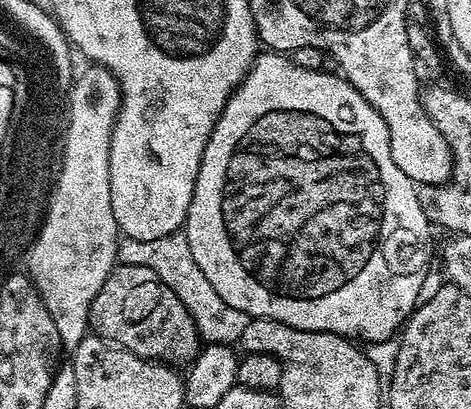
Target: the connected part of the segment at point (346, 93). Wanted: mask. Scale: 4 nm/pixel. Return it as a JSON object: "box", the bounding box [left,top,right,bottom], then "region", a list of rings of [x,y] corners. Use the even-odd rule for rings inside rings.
{"box":[186,53,434,345],"region":[[[262,53],[257,56],[252,70],[228,98],[202,153],[202,165],[198,169],[198,181],[194,185],[194,197],[190,201],[186,220],[186,234],[190,253],[194,253],[194,261],[198,261],[198,269],[206,273],[210,285],[218,289],[218,297],[222,297],[226,305],[234,305],[234,309],[246,312],[253,319],[282,321],[294,329],[329,331],[345,339],[371,345],[393,338],[416,310],[418,289],[422,289],[422,281],[426,281],[426,273],[430,269],[431,263],[428,262],[432,259],[434,227],[420,204],[421,192],[417,184],[406,177],[402,169],[398,169],[390,153],[390,133],[386,129],[386,121],[382,121],[370,101],[366,101],[366,97],[362,97],[362,93],[358,93],[358,89],[354,89],[347,79],[339,74],[327,75],[326,72],[324,69],[302,69],[284,53]]]}

